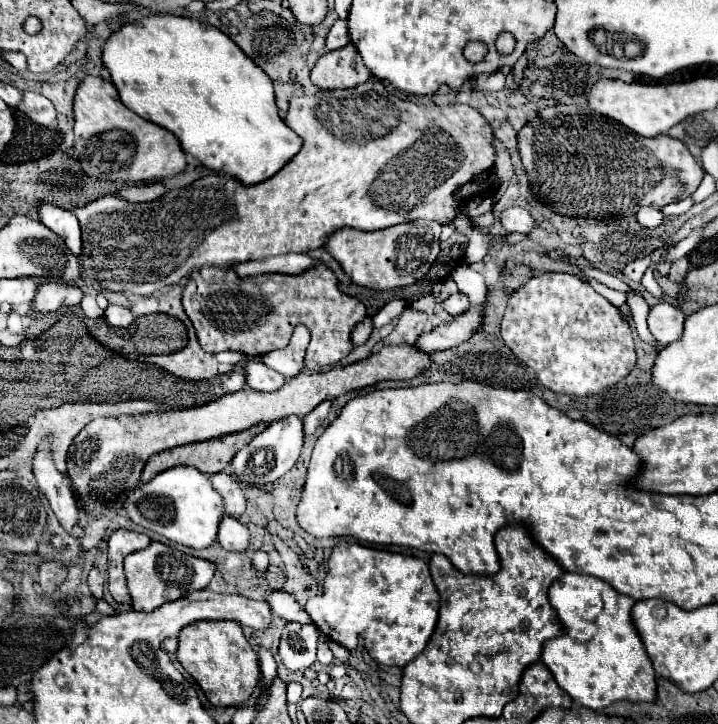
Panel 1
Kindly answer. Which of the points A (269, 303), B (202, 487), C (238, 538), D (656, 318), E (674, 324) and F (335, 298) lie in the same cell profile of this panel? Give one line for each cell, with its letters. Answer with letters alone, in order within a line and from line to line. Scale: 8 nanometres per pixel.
A F
B
C
D E

